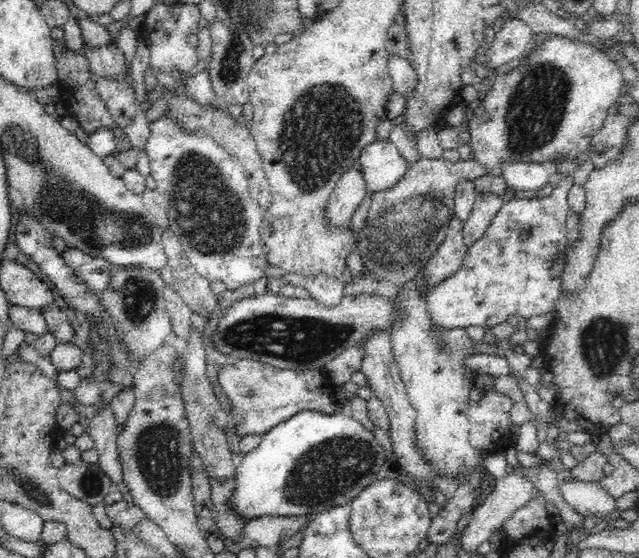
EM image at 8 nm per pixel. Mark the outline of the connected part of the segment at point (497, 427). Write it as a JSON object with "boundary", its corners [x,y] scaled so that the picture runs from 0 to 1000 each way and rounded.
{"boundary":[[[765,699],[753,713],[750,724],[729,722],[728,742],[737,756],[737,799],[740,803],[759,803],[759,806],[778,806],[801,799],[800,792],[800,738],[803,724],[793,710]]]}

